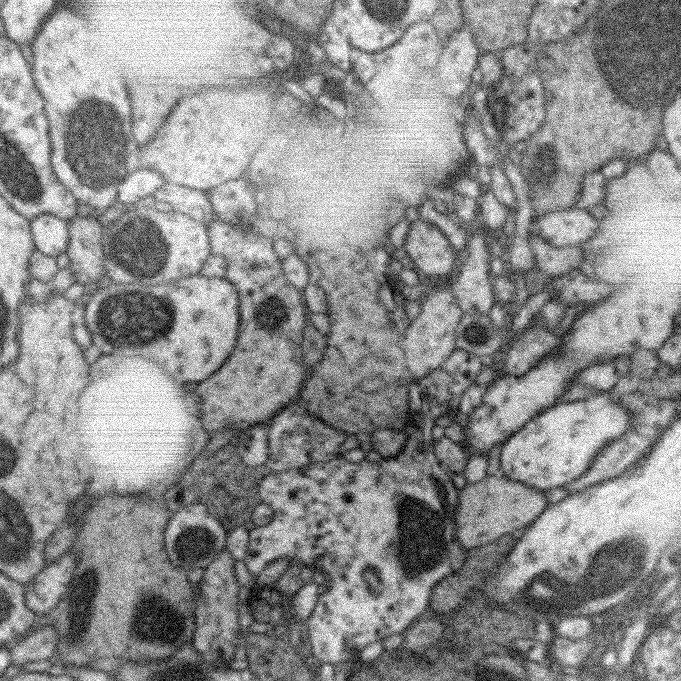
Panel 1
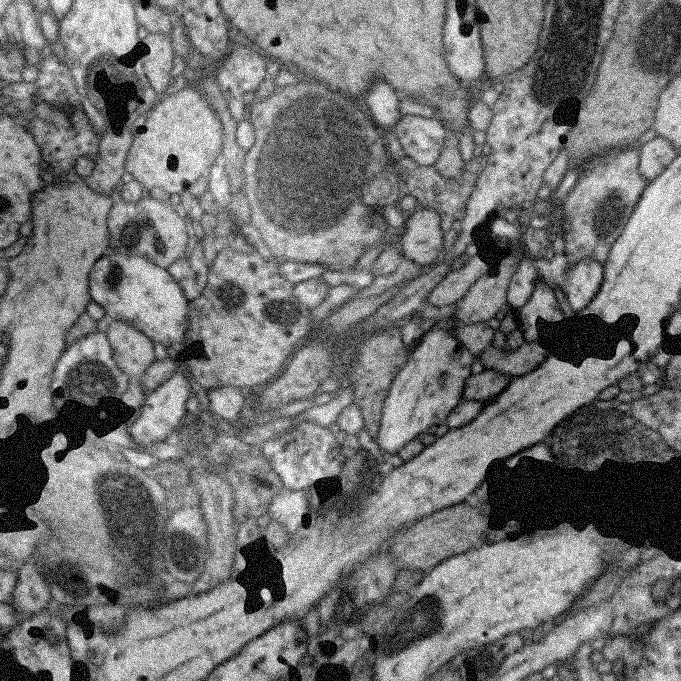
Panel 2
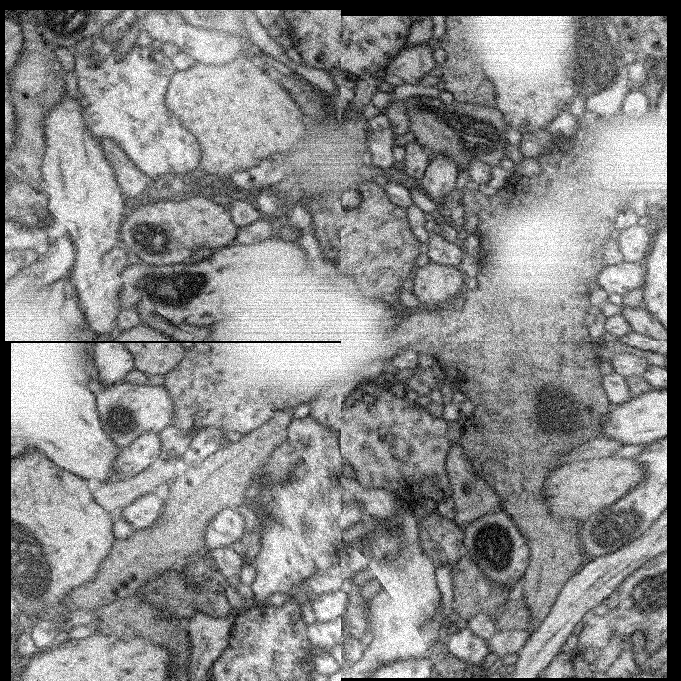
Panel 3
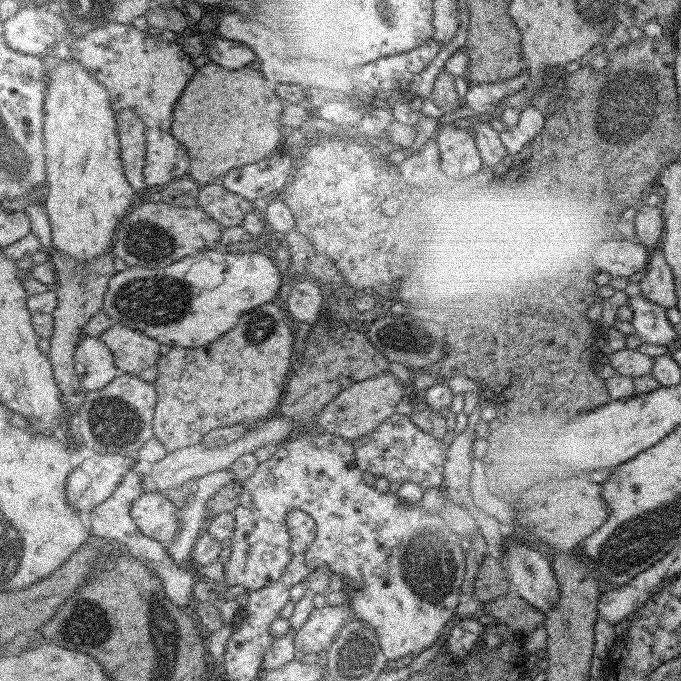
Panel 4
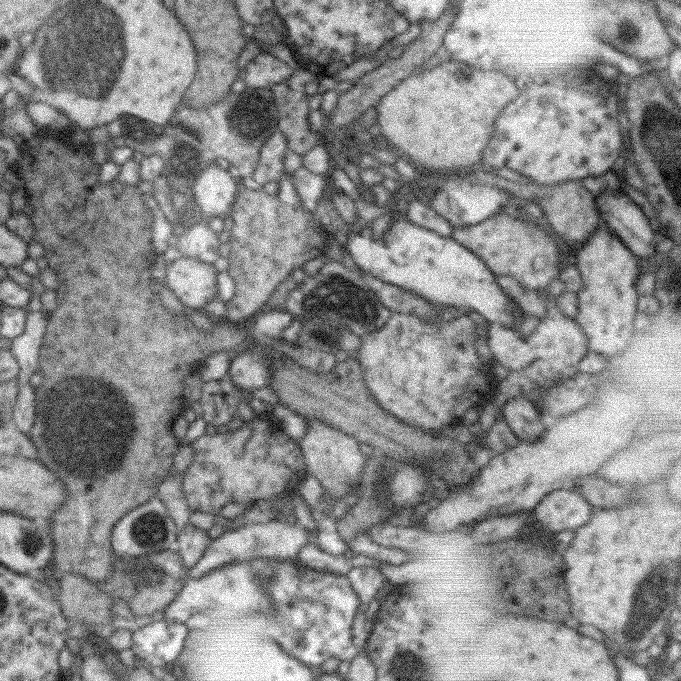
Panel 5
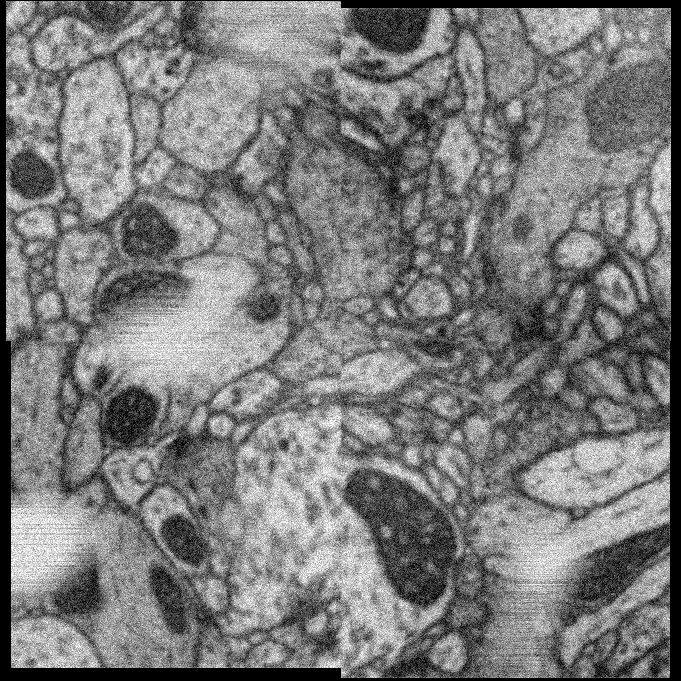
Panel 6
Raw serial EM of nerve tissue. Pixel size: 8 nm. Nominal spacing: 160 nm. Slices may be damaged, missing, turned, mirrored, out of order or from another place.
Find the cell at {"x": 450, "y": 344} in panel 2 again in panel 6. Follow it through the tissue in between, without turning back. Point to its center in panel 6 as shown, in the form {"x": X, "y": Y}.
{"x": 385, "y": 554}

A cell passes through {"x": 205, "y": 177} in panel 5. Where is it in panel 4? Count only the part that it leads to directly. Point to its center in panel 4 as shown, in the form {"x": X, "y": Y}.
{"x": 458, "y": 158}

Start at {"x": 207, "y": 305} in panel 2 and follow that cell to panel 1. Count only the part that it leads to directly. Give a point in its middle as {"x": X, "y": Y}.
{"x": 264, "y": 376}

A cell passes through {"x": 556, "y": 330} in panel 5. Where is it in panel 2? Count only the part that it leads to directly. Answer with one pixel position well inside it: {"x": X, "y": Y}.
{"x": 135, "y": 352}

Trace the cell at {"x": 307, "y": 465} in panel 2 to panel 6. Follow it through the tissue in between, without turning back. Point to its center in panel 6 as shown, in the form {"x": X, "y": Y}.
{"x": 256, "y": 393}

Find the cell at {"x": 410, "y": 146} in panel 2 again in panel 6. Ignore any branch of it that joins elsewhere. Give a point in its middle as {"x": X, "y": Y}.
{"x": 393, "y": 108}

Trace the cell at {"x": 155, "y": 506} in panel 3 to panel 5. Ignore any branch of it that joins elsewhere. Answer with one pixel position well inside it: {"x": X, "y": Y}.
{"x": 562, "y": 511}

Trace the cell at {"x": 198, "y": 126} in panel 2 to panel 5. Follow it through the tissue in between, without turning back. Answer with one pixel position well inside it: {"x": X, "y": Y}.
{"x": 441, "y": 119}

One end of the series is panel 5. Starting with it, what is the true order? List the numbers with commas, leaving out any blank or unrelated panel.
5, 3, 4, 6, 1, 2

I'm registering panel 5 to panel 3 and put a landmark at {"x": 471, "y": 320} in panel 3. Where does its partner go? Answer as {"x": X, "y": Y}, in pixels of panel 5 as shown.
{"x": 173, "y": 314}

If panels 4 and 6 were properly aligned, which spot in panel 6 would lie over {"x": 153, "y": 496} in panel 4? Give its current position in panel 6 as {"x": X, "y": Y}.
{"x": 152, "y": 487}

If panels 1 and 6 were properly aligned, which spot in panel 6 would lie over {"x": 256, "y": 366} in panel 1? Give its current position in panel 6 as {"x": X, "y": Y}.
{"x": 241, "y": 338}

